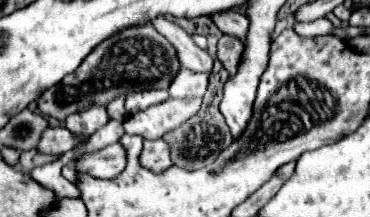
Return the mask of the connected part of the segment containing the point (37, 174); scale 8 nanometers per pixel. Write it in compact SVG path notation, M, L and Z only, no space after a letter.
M50 162L50 164L42 164L42 166L36 166L28 172L30 178L34 178L40 186L52 190L58 198L64 198L64 196L80 196L78 188L70 182L70 180L64 180L64 176L60 174L62 170L62 162Z

